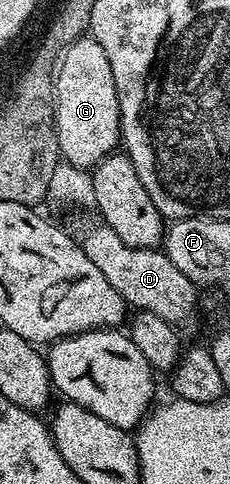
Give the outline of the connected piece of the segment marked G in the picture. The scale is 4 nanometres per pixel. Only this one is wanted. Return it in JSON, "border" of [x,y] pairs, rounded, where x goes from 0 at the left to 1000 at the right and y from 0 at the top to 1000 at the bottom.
{"border":[[[352,74],[274,105],[278,130],[257,130],[239,147],[239,223],[243,279],[261,324],[300,343],[396,347],[443,333],[465,318],[491,316],[526,300],[522,225],[513,223],[513,190],[496,182],[496,149],[478,149],[478,124],[461,124],[461,107],[443,107],[443,91],[391,74]]]}

